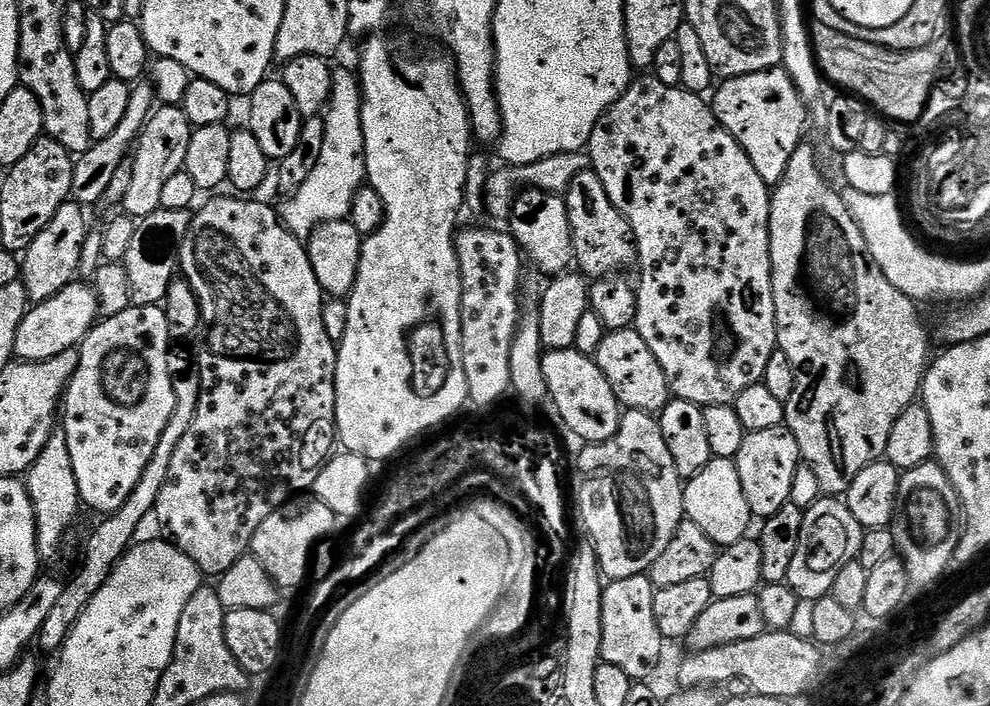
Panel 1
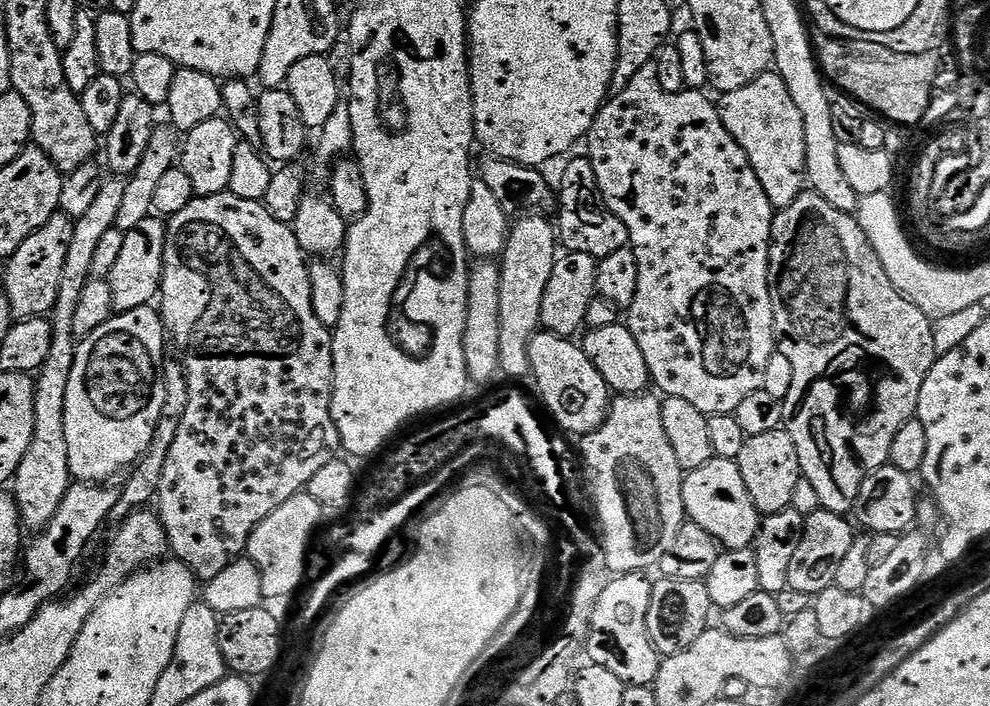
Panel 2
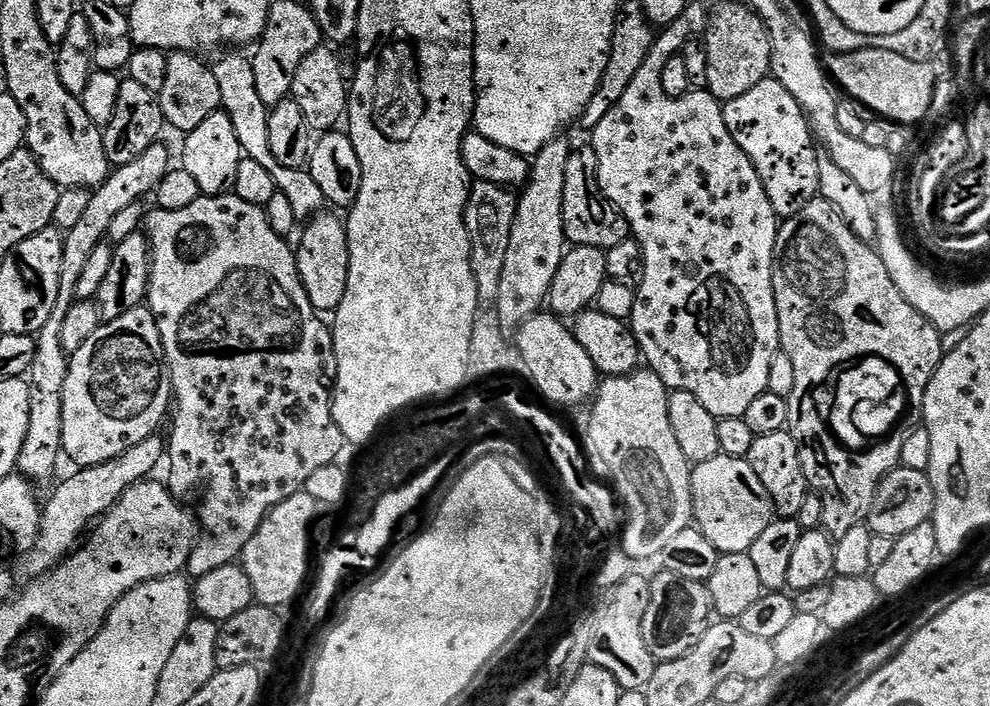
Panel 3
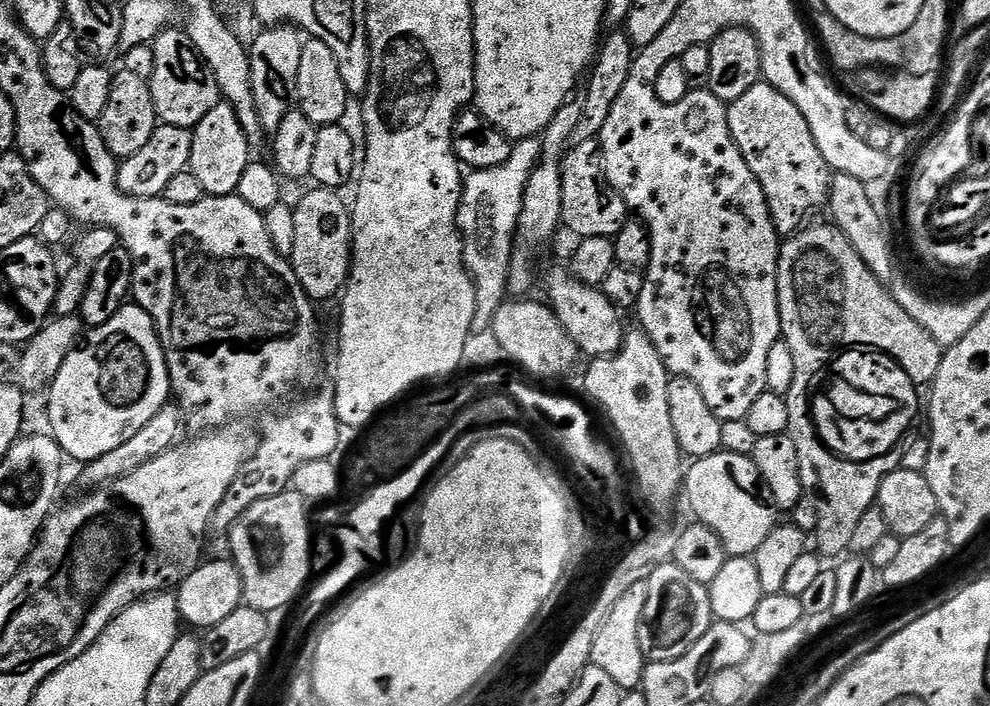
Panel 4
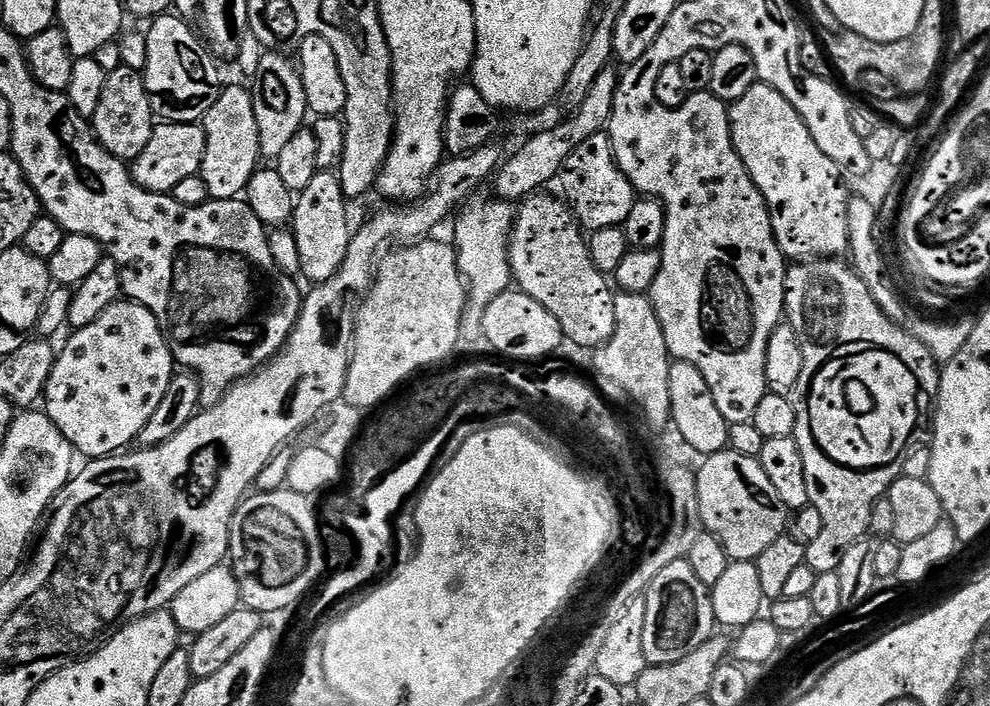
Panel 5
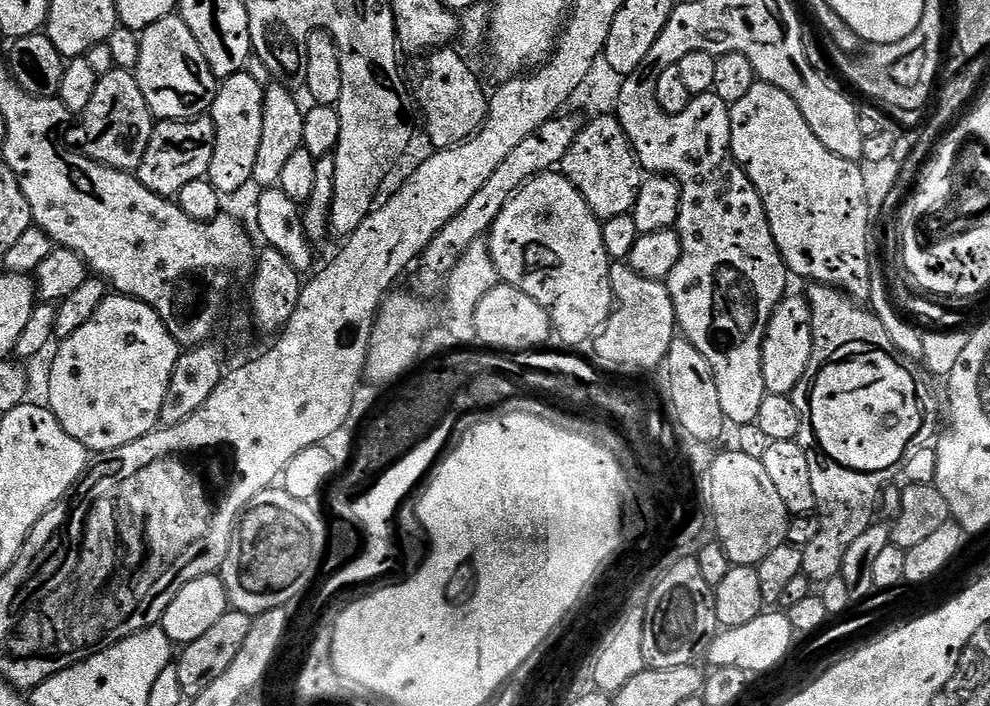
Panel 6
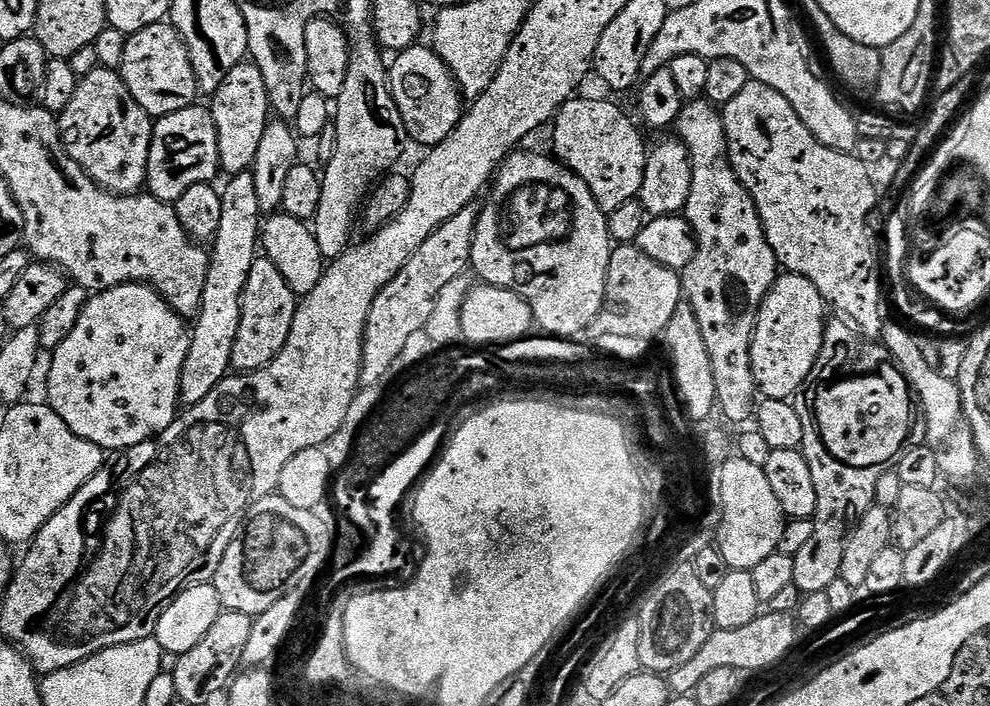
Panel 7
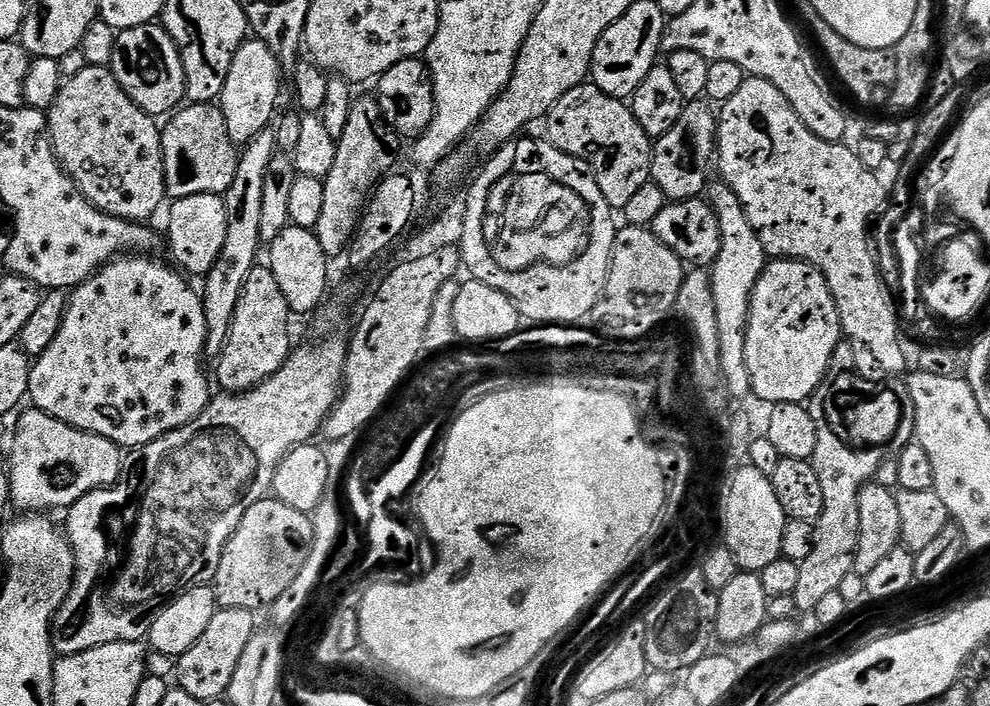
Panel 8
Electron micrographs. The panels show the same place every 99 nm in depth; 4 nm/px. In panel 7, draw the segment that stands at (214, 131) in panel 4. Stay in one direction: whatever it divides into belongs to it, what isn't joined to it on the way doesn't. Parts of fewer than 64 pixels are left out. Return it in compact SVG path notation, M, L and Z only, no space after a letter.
M251 62L234 66L230 74L226 74L226 82L211 93L210 107L214 126L218 130L218 154L220 166L229 177L237 176L239 172L249 171L258 158L258 146L262 143L262 134L266 134L270 123L268 107L268 91L266 78L262 78L262 70Z

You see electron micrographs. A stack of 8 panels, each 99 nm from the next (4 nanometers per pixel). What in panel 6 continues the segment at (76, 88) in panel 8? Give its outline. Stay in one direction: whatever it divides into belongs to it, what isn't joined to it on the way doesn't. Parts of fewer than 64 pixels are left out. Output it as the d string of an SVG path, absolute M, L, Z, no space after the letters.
M112 69L101 75L86 102L84 111L79 113L80 144L85 156L105 164L108 168L119 168L121 172L139 169L146 154L146 146L152 137L154 117L142 98L135 75L129 69Z

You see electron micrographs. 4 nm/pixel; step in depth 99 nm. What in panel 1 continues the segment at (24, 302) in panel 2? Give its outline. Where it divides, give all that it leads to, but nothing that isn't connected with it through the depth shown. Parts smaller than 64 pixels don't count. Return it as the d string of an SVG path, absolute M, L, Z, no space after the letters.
M69 202L58 206L58 214L46 222L46 226L33 238L30 246L22 253L22 283L29 301L39 302L48 300L54 294L58 294L67 284L77 279L76 270L82 266L82 255L84 253L84 242L90 231L90 225L84 221L85 209L75 202Z

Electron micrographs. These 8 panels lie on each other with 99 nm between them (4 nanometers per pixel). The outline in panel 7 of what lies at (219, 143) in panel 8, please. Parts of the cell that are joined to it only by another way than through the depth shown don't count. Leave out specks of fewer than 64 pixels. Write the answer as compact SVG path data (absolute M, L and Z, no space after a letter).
M197 102L186 106L186 110L174 110L174 114L166 114L159 117L152 126L152 141L150 142L150 162L148 163L148 183L147 191L155 200L161 200L164 204L175 205L178 198L182 198L182 194L186 194L186 190L190 190L190 186L198 186L199 184L212 184L215 181L216 172L221 171L220 155L218 154L218 130L214 126L214 118L212 117L211 107L202 106L203 103Z

